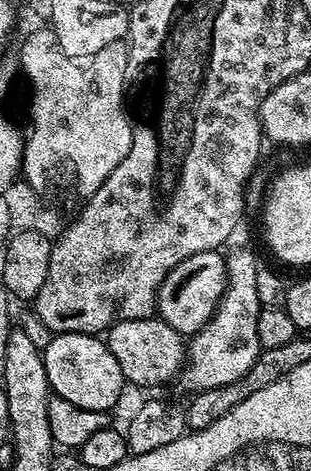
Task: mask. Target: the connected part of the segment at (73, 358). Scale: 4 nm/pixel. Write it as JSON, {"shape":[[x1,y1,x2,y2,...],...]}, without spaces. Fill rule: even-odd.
{"shape":[[53,334,50,339,43,346,50,391,56,397,71,400,71,404,79,404,79,408,112,411,127,383,108,345,92,334]]}

